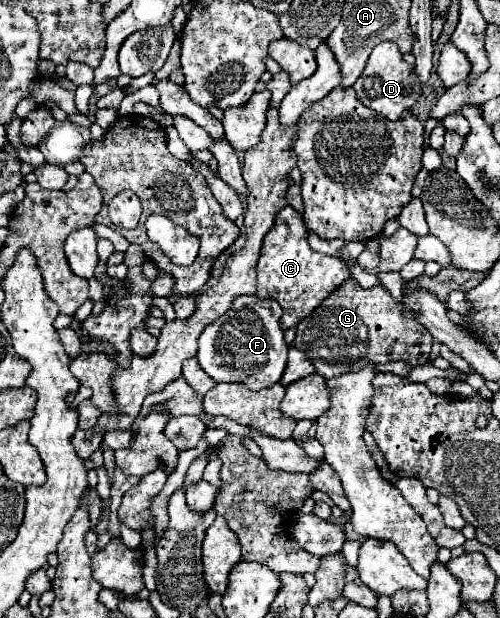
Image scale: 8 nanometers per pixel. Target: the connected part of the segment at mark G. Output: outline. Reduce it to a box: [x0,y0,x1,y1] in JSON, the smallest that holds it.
[294,277,430,379]

